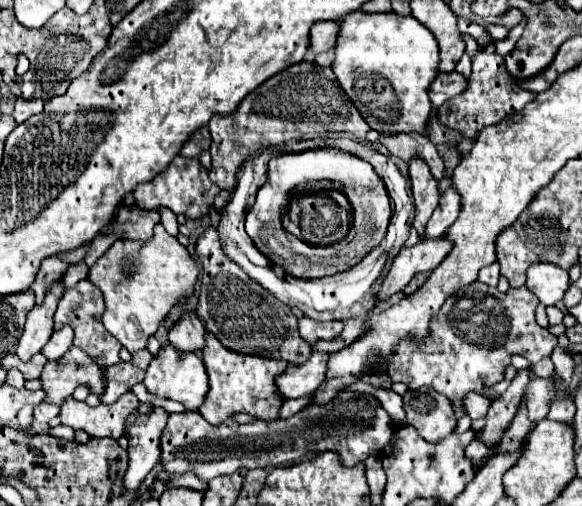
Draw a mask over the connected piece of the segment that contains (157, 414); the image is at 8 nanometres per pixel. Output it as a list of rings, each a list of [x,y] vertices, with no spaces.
[[[155,408],[147,420],[139,420],[139,424],[133,424],[131,432],[127,432],[129,468],[123,478],[125,490],[137,490],[159,462],[159,436],[163,432],[163,424],[167,424],[167,412],[163,408]]]

